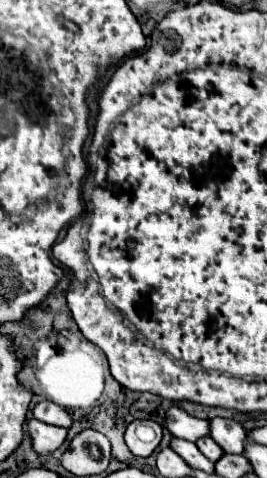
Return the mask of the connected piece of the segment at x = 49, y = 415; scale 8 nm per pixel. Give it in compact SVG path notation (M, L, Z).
M42 400L34 406L32 410L34 418L40 420L40 422L46 422L46 424L52 424L52 426L64 426L64 428L70 428L72 424L72 418L68 416L68 412L64 408L60 408L58 404L50 402L50 400Z

